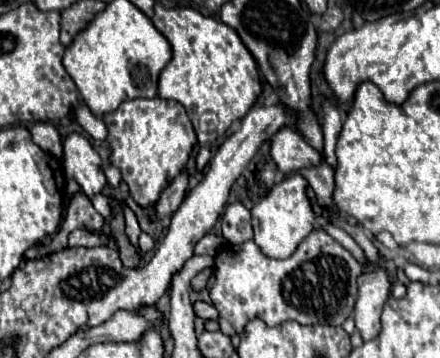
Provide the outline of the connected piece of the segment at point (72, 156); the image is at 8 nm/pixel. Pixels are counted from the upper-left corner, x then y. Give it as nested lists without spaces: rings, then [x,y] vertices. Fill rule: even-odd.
[[[71,134],[63,140],[63,148],[65,176],[75,180],[87,196],[99,194],[107,184],[107,178],[103,174],[101,156],[91,148],[87,138],[83,138],[81,134]]]

